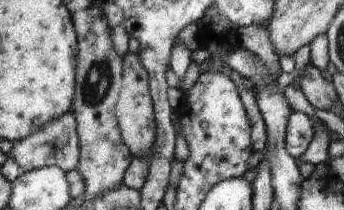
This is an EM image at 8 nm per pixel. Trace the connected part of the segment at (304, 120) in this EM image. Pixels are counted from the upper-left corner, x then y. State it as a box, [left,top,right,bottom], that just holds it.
[285,111,314,159]

